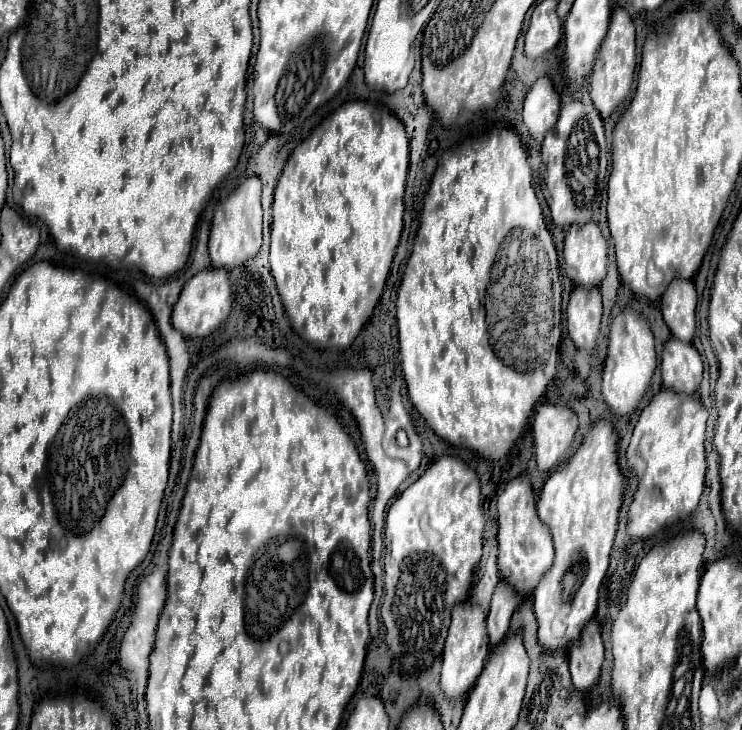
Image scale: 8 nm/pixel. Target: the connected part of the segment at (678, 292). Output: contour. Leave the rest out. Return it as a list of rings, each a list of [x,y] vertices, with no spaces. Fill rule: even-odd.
[[[672,281],[666,295],[660,299],[660,309],[664,323],[670,327],[672,335],[680,341],[690,343],[696,331],[696,289],[692,281]]]

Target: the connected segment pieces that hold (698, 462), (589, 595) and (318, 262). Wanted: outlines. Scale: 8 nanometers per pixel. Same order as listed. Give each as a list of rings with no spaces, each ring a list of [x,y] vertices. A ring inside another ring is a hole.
[[[662,389],[642,409],[628,447],[628,463],[636,471],[638,485],[628,513],[628,533],[648,539],[662,527],[690,517],[704,491],[704,429],[708,413],[696,395]]]
[[[606,419],[592,421],[578,451],[544,483],[536,509],[554,537],[554,565],[534,589],[538,641],[548,651],[568,649],[580,637],[582,625],[596,613],[598,589],[610,563],[618,515],[628,489],[628,477],[618,465],[618,433]]]
[[[366,101],[338,107],[290,153],[274,191],[270,267],[286,315],[304,341],[324,349],[344,349],[370,319],[402,233],[406,173],[404,125],[392,113],[382,113]]]

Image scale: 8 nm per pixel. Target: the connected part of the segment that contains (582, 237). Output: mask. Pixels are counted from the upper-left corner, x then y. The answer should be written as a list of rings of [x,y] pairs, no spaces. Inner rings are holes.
[[[594,221],[586,225],[570,225],[564,239],[566,275],[574,285],[598,287],[606,277],[608,241]]]

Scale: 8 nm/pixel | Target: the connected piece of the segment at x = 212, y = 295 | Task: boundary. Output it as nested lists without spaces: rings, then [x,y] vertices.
[[[206,269],[196,273],[182,289],[174,311],[172,311],[172,325],[184,337],[208,337],[230,313],[232,295],[230,295],[230,281],[226,269]]]

